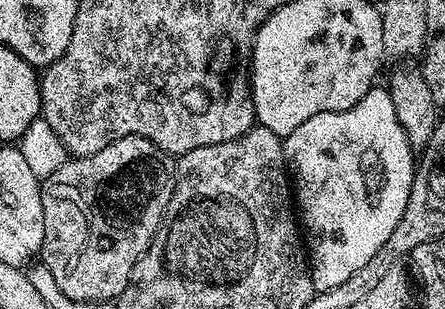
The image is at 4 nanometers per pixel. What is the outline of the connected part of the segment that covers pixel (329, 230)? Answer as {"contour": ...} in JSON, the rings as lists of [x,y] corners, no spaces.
{"contour":[[[372,86],[357,106],[340,112],[313,114],[313,118],[301,122],[293,134],[282,137],[283,156],[293,177],[293,200],[305,229],[311,281],[316,292],[333,290],[333,286],[341,286],[345,278],[353,278],[353,274],[357,274],[357,270],[361,270],[361,266],[389,242],[389,234],[393,234],[407,209],[417,175],[416,153],[407,141],[401,122],[397,122],[397,110],[393,110],[390,91],[379,87]]]}

